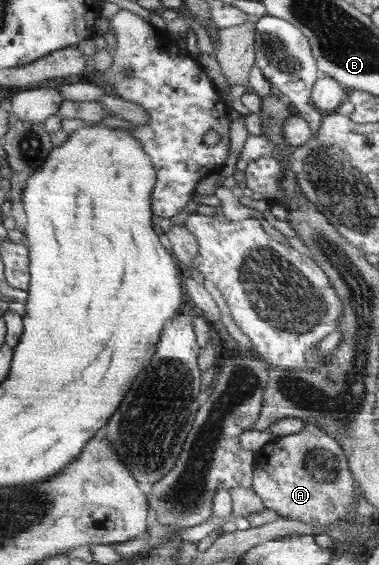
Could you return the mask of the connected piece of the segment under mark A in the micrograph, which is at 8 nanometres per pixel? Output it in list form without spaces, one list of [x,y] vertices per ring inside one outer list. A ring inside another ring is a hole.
[[[305,423],[305,427],[293,435],[274,437],[271,442],[263,443],[255,453],[252,488],[263,498],[266,507],[277,512],[279,517],[315,526],[334,524],[337,519],[359,511],[359,504],[355,503],[355,483],[358,481],[354,478],[342,444],[318,424]]]

